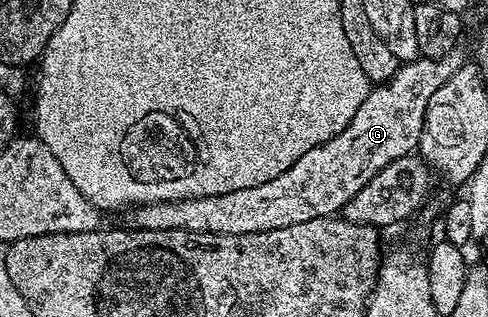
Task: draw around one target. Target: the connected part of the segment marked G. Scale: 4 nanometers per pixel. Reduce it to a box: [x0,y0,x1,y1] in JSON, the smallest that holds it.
[131,51,462,235]

